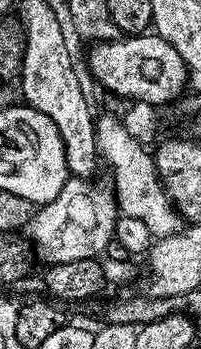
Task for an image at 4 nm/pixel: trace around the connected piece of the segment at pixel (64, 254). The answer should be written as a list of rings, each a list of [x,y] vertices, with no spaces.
[[[70,177],[68,181],[63,185],[63,189],[59,193],[59,197],[55,197],[52,199],[50,203],[42,203],[40,206],[36,208],[33,212],[33,220],[29,222],[27,228],[27,239],[30,244],[35,248],[36,254],[37,251],[42,255],[43,258],[46,259],[46,264],[55,264],[59,262],[67,262],[67,261],[78,261],[84,258],[93,258],[96,259],[98,257],[104,256],[105,250],[107,249],[107,243],[115,238],[117,234],[117,220],[119,218],[119,208],[117,205],[117,196],[112,188],[112,186],[106,185],[105,187],[101,183],[93,183],[97,181],[90,181],[89,179],[79,179],[76,177]]]

